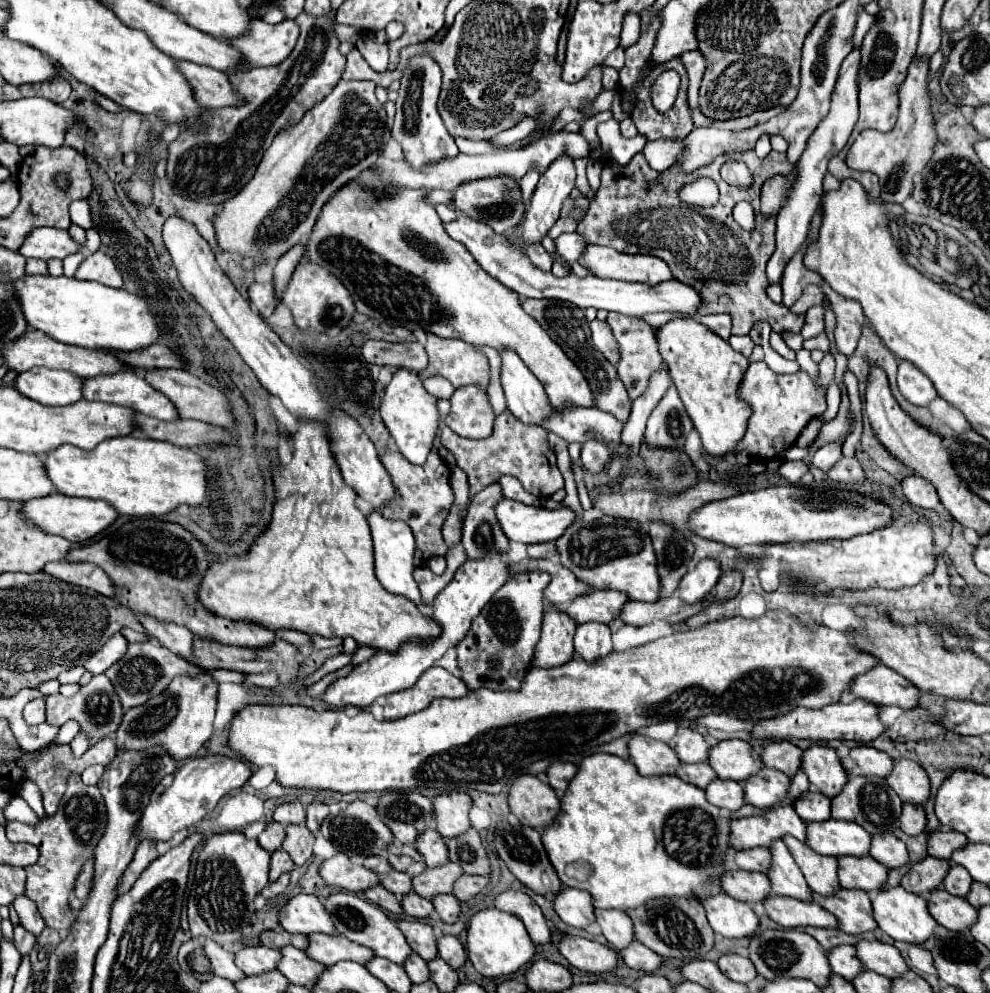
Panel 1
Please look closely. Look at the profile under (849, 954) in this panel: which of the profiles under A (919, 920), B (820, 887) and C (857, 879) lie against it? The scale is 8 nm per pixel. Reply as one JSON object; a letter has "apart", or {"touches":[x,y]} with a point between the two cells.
{"A":"apart","B":"apart","C":"apart"}

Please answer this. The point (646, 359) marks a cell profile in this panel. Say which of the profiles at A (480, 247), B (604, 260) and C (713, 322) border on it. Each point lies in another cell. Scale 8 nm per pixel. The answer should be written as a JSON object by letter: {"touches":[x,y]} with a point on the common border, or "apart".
{"A":{"touches":[625,314]},"B":"apart","C":"apart"}

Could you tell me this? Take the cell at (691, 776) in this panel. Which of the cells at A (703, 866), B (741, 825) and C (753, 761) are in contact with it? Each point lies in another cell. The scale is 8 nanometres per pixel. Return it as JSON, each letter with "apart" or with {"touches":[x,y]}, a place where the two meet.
{"A":{"touches":[688,782]},"B":"apart","C":{"touches":[712,769]}}

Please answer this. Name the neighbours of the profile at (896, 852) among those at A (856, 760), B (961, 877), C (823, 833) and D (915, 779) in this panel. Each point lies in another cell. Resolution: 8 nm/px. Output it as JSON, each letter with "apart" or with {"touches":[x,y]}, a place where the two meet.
{"A":"apart","B":"apart","C":{"touches":[869,845]},"D":"apart"}

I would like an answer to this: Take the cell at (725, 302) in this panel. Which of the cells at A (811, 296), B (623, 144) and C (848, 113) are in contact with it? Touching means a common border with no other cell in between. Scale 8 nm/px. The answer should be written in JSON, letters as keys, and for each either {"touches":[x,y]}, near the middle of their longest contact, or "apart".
{"A":{"touches":[794,313]},"B":{"touches":[626,164]},"C":{"touches":[773,251]}}

